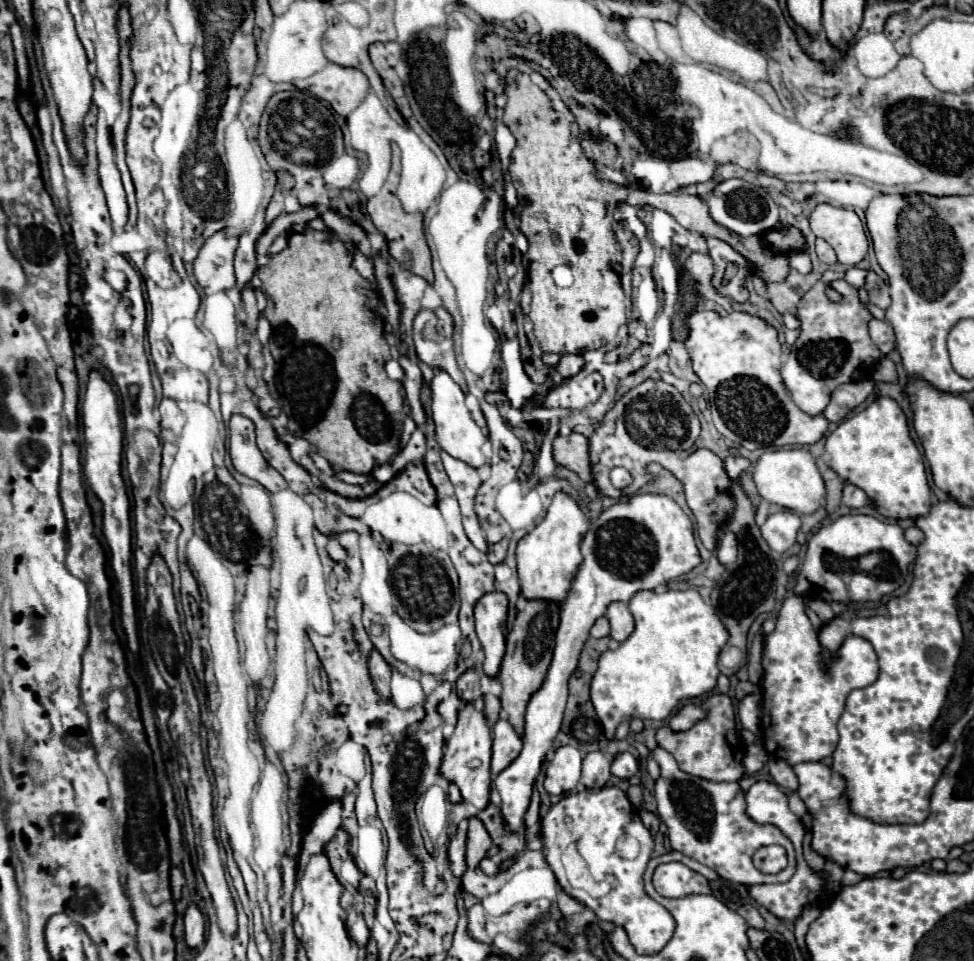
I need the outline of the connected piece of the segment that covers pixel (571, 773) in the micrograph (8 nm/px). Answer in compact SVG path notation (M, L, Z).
M564 745L556 749L554 759L548 763L544 787L550 795L564 795L572 791L580 781L582 755L576 747Z

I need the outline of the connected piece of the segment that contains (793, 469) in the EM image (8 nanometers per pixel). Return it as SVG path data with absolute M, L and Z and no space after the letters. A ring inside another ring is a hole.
M778 449L764 453L754 465L754 483L762 499L786 507L798 515L810 515L824 505L826 487L814 457L806 449Z

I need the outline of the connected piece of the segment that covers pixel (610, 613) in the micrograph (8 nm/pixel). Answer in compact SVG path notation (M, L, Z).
M612 603L606 611L606 617L610 621L610 637L616 639L618 643L626 641L630 637L630 633L634 631L634 617L628 611L626 603Z

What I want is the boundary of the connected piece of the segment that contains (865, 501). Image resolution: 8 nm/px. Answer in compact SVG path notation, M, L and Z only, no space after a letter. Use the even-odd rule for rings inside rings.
M844 485L842 503L848 505L850 509L860 509L860 507L864 507L864 505L870 505L870 499L864 495L862 489L858 489L858 487L854 487L854 485Z

